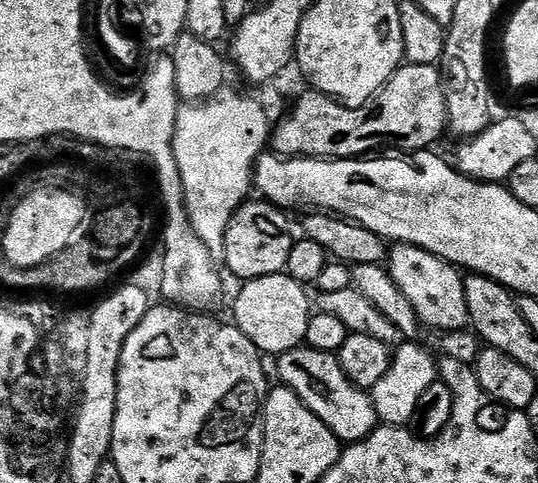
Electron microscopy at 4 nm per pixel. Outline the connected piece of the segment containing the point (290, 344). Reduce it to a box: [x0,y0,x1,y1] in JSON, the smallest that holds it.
[234,273,313,357]

